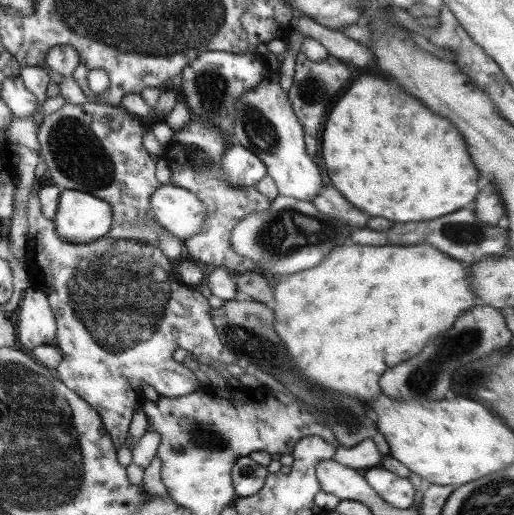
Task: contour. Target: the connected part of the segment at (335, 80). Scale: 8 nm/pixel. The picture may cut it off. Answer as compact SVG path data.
M298 52L294 55L293 69L293 82L287 91L287 98L294 115L300 122L306 154L312 157L318 151L318 131L320 131L320 123L324 119L326 107L332 103L334 97L338 97L350 85L352 73L356 73L354 71L356 67L342 63L330 54L327 54L322 61L313 62L302 52Z

